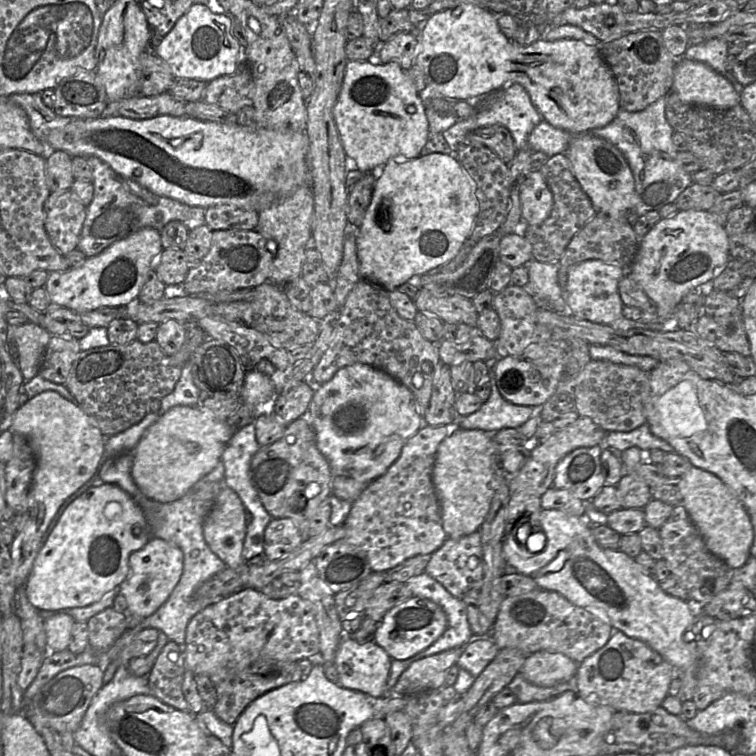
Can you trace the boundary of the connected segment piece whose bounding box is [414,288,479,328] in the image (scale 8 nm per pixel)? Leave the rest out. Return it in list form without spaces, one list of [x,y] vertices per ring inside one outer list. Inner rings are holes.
[[[420,288],[414,302],[418,311],[436,316],[444,323],[464,323],[476,328],[479,314],[472,299],[462,296],[435,296]]]

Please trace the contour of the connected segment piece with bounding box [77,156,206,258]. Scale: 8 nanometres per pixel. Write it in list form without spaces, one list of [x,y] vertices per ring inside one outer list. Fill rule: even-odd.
[[[89,156],[86,160],[92,169],[93,198],[86,208],[77,249],[87,258],[98,255],[114,242],[146,227],[161,231],[169,222],[179,221],[190,231],[206,224],[204,208],[156,195],[136,182],[120,176],[98,157]]]

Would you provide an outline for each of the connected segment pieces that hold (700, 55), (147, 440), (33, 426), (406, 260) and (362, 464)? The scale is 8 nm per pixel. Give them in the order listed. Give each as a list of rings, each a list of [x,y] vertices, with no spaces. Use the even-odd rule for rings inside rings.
[[[714,38],[702,44],[689,45],[683,58],[708,65],[714,71],[723,75],[734,86],[735,90],[741,94],[745,86],[738,82],[731,71],[726,70],[727,56],[727,41],[723,38]]]
[[[202,405],[174,406],[146,430],[132,451],[131,476],[141,492],[148,498],[161,503],[176,501],[216,467],[233,435],[234,431],[226,421],[209,417],[208,414],[203,412]]]
[[[45,391],[17,409],[9,429],[22,435],[35,457],[36,468],[27,494],[23,528],[10,545],[15,586],[25,584],[42,547],[42,538],[64,501],[88,482],[102,462],[104,435],[96,421],[56,391]]]
[[[432,153],[408,159],[392,158],[385,165],[383,175],[376,181],[371,203],[364,220],[357,228],[356,248],[360,279],[393,291],[413,276],[437,272],[452,260],[468,240],[479,213],[476,183],[457,159],[441,153]],[[385,212],[385,221],[380,223],[380,213]]]
[[[362,363],[341,368],[331,380],[321,384],[314,392],[306,417],[314,430],[317,448],[330,465],[332,477],[346,476],[363,483],[384,475],[400,457],[406,442],[424,424],[415,398],[405,385],[384,371]]]

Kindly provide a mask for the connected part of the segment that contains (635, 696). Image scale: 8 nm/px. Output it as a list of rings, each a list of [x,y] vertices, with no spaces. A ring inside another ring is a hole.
[[[613,629],[609,641],[578,664],[575,686],[588,702],[608,705],[616,711],[644,713],[661,706],[669,694],[674,675],[674,667],[657,651],[643,641]]]

